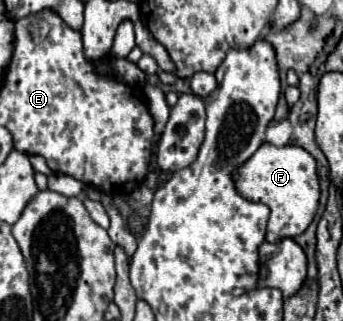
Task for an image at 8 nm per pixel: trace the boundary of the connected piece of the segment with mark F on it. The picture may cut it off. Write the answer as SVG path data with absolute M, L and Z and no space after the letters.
M263 143L257 153L235 171L235 185L239 193L249 201L265 203L271 209L267 241L279 241L283 237L301 235L313 221L319 207L319 179L315 159L297 145L275 147Z

